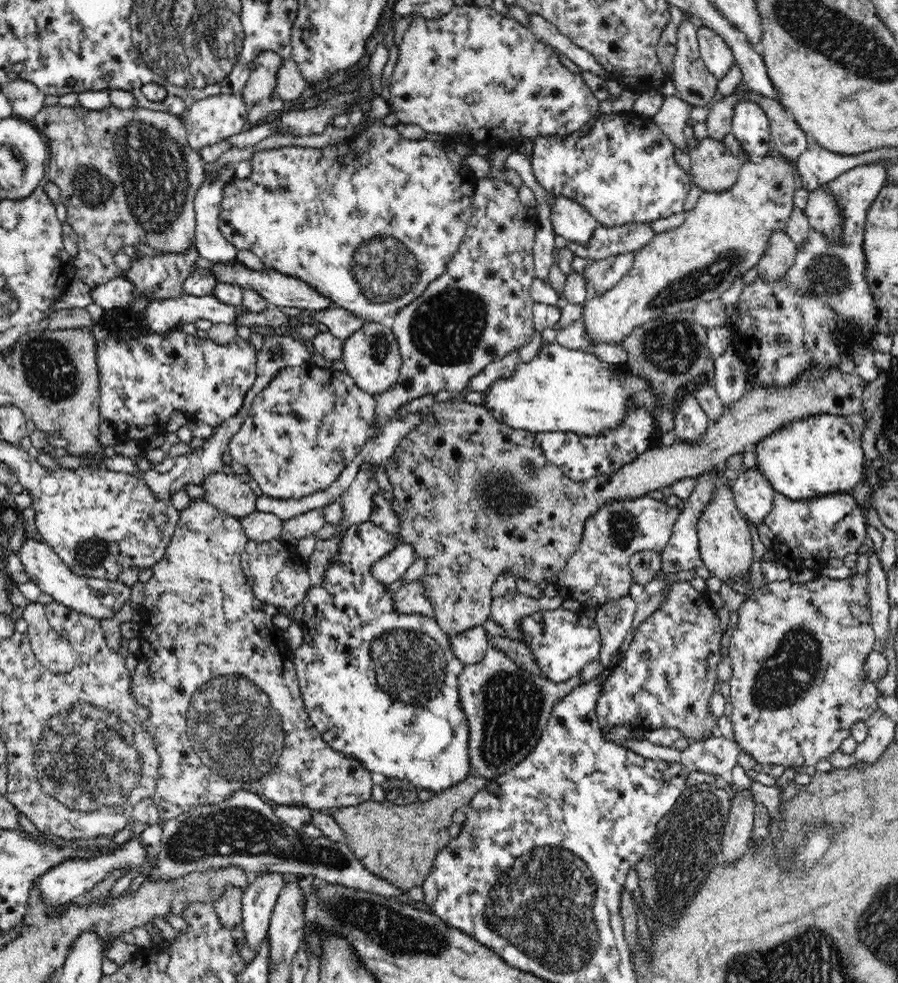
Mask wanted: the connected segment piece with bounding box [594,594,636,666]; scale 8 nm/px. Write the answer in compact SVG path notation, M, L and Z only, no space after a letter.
M629 594L617 600L610 600L597 609L594 619L600 631L599 661L603 666L610 664L612 656L628 636L635 612L636 600Z

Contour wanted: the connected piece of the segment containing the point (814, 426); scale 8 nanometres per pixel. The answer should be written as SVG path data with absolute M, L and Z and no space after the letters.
M820 414L791 422L757 442L756 467L776 493L792 500L804 500L851 492L862 480L865 454L861 430L846 421L845 416Z

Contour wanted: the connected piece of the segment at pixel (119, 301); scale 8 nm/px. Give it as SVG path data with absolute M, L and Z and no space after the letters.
M118 276L115 280L91 289L94 304L106 310L116 310L129 306L135 298L132 282Z

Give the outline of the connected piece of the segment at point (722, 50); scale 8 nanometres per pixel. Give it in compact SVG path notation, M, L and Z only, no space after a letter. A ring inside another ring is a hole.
M700 27L697 32L698 48L706 69L719 81L732 69L733 52L724 39L711 28Z

